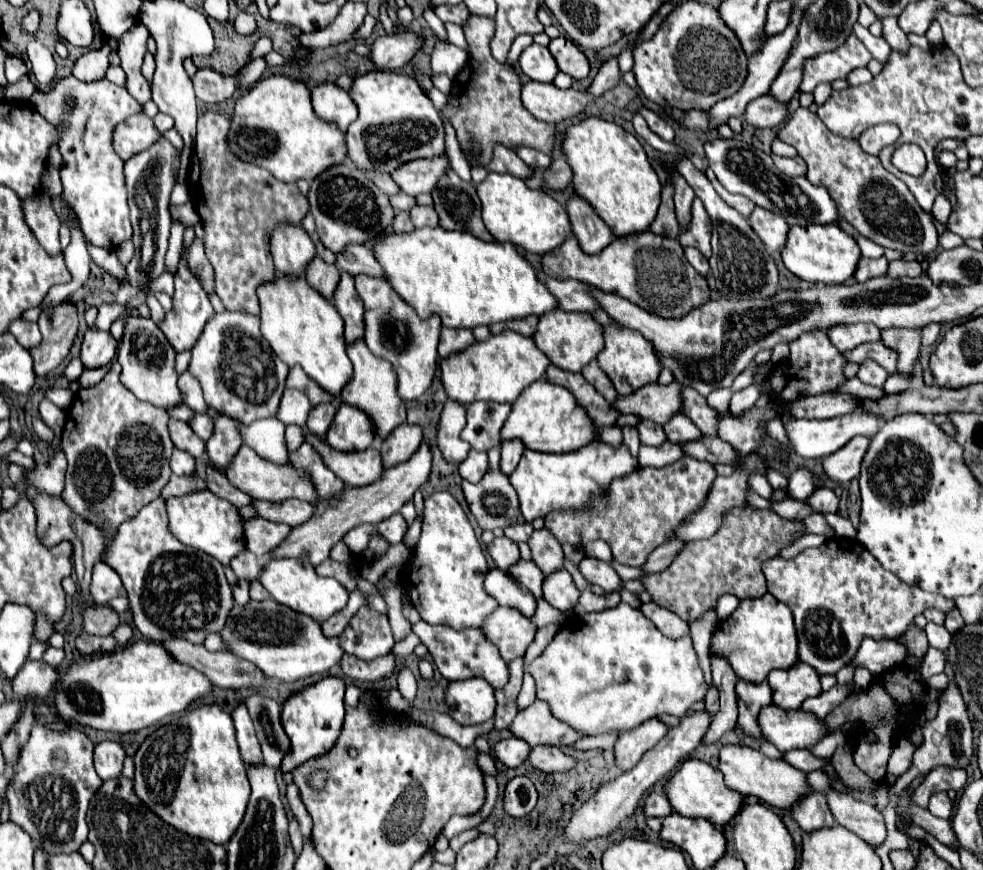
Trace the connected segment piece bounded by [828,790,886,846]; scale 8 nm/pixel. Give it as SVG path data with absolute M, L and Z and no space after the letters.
M828 792L828 806L840 826L860 836L870 846L880 846L886 840L886 824L882 814L866 802L856 800L850 794Z

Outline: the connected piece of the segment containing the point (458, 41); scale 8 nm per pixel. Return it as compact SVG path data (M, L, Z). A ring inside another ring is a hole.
M444 24L446 26L446 34L448 34L448 40L460 48L468 48L466 46L466 38L464 38L464 32L460 26L456 24Z

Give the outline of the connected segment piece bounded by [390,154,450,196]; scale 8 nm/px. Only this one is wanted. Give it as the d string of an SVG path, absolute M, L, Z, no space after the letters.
M446 154L442 158L426 158L426 160L412 160L408 164L402 164L400 168L396 168L396 172L390 172L392 180L396 182L396 186L410 194L430 194L432 188L436 186L436 182L440 180L440 176L450 168Z

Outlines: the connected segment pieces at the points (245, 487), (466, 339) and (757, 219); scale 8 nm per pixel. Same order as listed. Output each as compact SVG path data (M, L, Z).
M246 444L240 446L236 456L232 458L232 464L228 464L228 468L224 468L224 474L226 474L226 478L230 480L232 486L246 492L250 498L270 500L270 502L278 502L278 500L286 500L286 498L300 498L300 500L306 500L306 502L316 500L316 490L312 488L308 478L300 478L298 472L290 464L288 466L278 466L278 464L272 464L270 460L260 458Z
M442 328L438 354L448 356L452 352L460 352L466 346L470 346L472 342L474 342L474 336L472 336L472 330L468 330L468 328Z
M756 206L748 222L752 224L752 230L760 236L760 240L766 244L770 252L784 248L788 224L780 216L774 216L772 212L766 212L764 208Z

